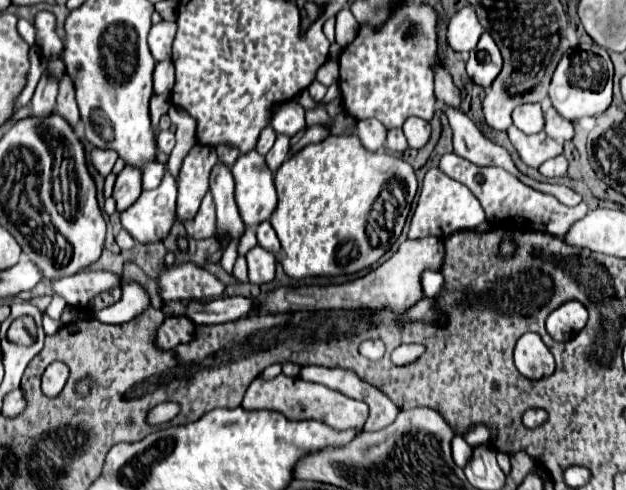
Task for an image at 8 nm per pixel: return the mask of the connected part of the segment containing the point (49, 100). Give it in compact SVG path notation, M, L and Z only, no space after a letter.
M43 74L31 100L31 114L39 118L49 116L55 112L55 104L57 104L57 84L47 74Z

